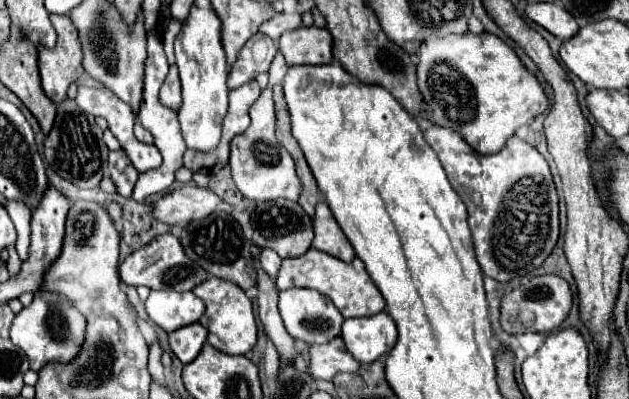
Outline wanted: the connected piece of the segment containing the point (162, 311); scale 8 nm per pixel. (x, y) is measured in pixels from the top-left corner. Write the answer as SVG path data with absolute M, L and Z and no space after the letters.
M152 290L146 300L146 312L154 324L166 332L194 324L204 314L204 302L192 292Z

